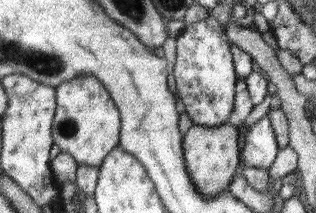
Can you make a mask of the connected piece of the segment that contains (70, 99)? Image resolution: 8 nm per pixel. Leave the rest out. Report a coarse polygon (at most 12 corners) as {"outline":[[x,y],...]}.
{"outline":[[100,81],[55,88],[52,137],[79,165],[100,167],[121,119]]}

